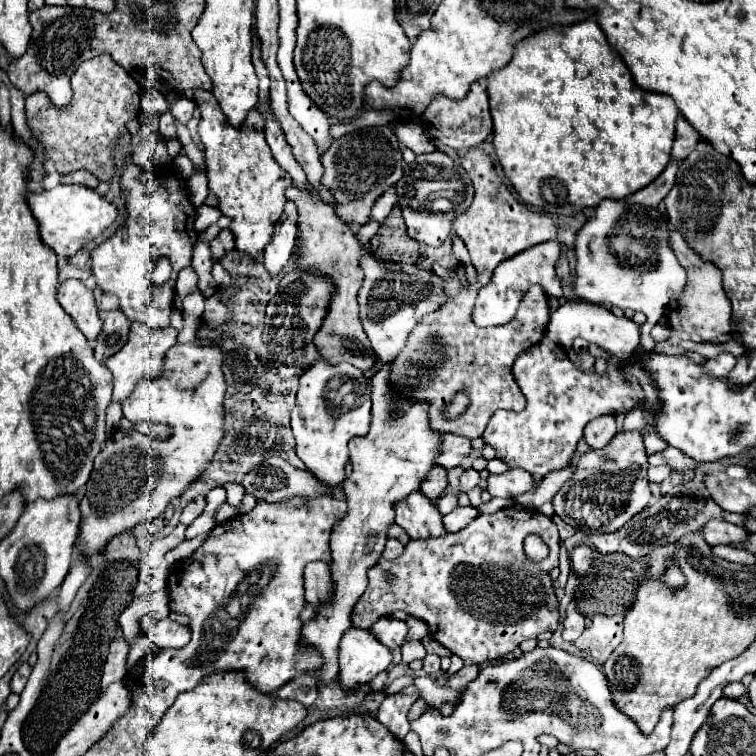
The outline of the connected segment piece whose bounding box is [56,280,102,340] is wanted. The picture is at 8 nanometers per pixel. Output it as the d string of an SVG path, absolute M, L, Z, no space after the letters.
M64 280L58 288L60 306L74 318L78 328L88 340L96 340L102 328L98 310L94 304L94 294L80 280Z

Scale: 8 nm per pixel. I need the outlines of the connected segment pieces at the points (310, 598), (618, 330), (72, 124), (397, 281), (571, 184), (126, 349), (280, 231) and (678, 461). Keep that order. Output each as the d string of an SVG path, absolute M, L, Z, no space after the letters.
M310 562L304 568L304 590L306 590L306 602L318 610L332 590L330 568L326 562Z
M570 300L570 302L562 304L556 312L550 314L546 336L554 338L554 342L558 342L562 348L570 348L574 338L584 338L586 342L598 344L608 354L612 354L620 360L628 360L632 356L632 352L640 346L640 324L632 322L626 316L618 318L604 306L582 302L582 300Z
M108 54L82 62L70 82L74 94L70 104L62 110L54 110L44 94L26 98L28 128L46 150L44 172L70 174L74 170L88 170L98 180L110 180L114 174L114 162L110 158L114 140L126 132L126 122L140 114L142 86Z
M368 248L362 250L362 270L366 278L358 292L360 320L366 336L372 342L376 362L390 364L396 354L406 346L406 338L410 330L418 324L418 318L434 312L446 300L446 292L442 288L444 280L434 272L416 268L414 264L380 262L372 256Z
M584 20L584 22L564 26L564 28L556 28L556 30L550 30L550 32L532 34L530 38L522 40L514 50L514 56L512 56L510 64L488 76L488 96L490 96L490 114L492 114L492 120L494 120L494 140L492 140L492 144L496 148L502 170L504 170L506 178L512 182L512 186L516 188L516 192L520 194L520 198L526 204L544 208L544 212L574 214L574 212L580 212L584 208L596 208L598 202L602 202L606 198L626 200L630 194L638 192L640 188L644 188L652 180L656 180L662 174L662 170L666 168L666 164L670 162L676 118L680 116L678 108L674 106L674 100L670 96L662 96L662 94L654 94L654 92L650 94L650 92L636 86L630 70L626 68L622 58L618 58L616 50L610 48L610 44L608 44L606 36L602 34L596 20Z
M134 322L130 326L130 336L128 342L106 360L108 370L112 372L112 384L114 384L114 394L112 394L112 402L122 402L130 396L130 392L134 390L136 382L142 378L152 378L158 376L158 370L162 370L162 362L166 358L168 348L172 348L176 344L176 330L172 328L164 328L164 330L152 330L146 324Z
M288 200L284 206L284 214L278 220L278 226L274 226L274 238L262 254L262 264L266 272L270 274L270 278L276 278L282 274L282 268L286 266L288 258L292 256L296 248L296 236L298 236L296 220L298 220L296 206L294 202Z
M672 446L660 454L648 456L648 462L650 462L650 466L668 464L678 474L686 474L688 470L696 470L696 462L692 458L686 458L686 454L682 454L680 450L674 450Z

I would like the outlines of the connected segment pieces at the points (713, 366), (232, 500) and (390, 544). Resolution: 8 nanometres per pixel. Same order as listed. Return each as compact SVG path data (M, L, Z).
M724 352L724 354L716 356L714 360L706 360L702 364L702 370L704 370L704 374L714 376L714 378L726 378L728 372L734 368L734 364L736 364L736 358L728 352Z
M228 482L228 484L224 484L224 490L228 492L228 504L234 506L234 508L240 508L240 502L242 502L242 496L244 496L242 486L234 484L234 482Z
M388 538L382 558L386 558L386 560L394 560L394 558L398 558L398 556L402 554L402 550L404 550L404 546L402 546L396 538Z

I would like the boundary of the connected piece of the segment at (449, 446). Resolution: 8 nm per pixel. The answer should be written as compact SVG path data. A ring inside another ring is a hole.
M444 434L442 436L442 448L440 448L440 454L436 456L434 464L450 470L450 468L458 466L470 452L472 452L472 448L470 448L468 438L458 438L458 436L452 436L452 434Z

